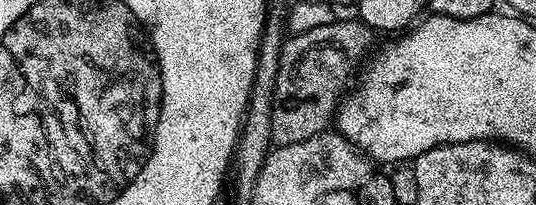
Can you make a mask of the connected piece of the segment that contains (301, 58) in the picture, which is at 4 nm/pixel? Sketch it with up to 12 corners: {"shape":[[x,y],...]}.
{"shape":[[355,17],[284,38],[271,142],[328,130],[372,50]]}

